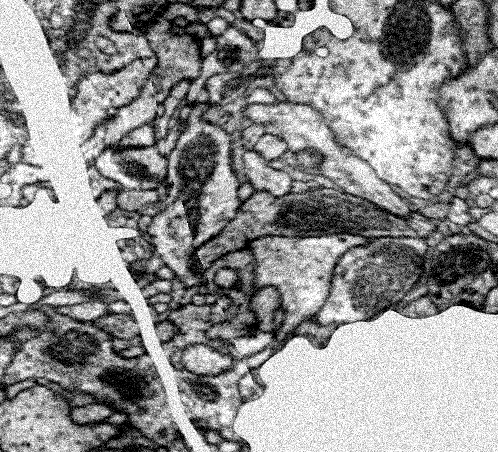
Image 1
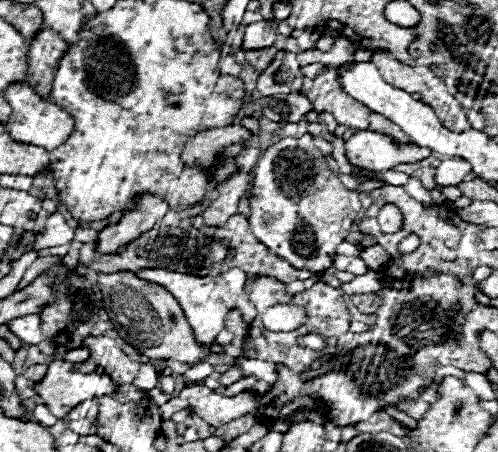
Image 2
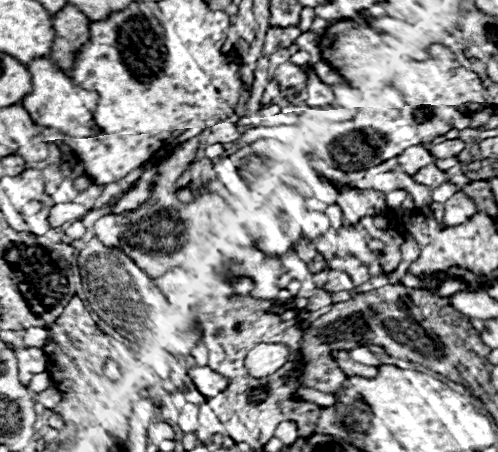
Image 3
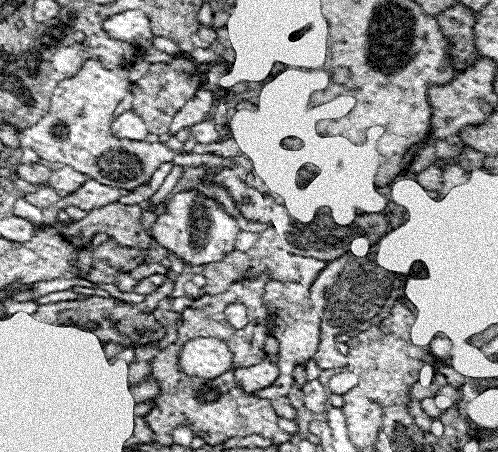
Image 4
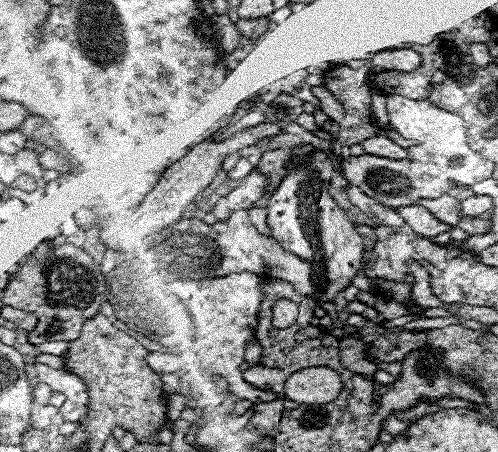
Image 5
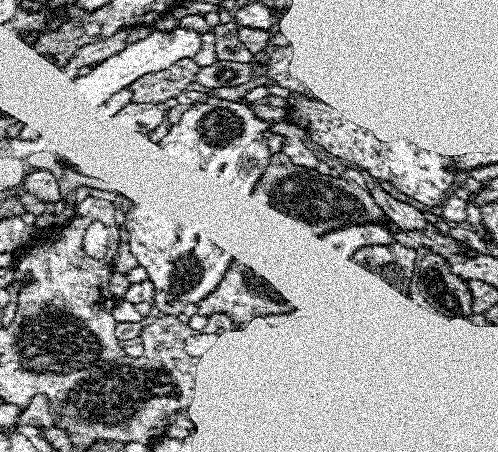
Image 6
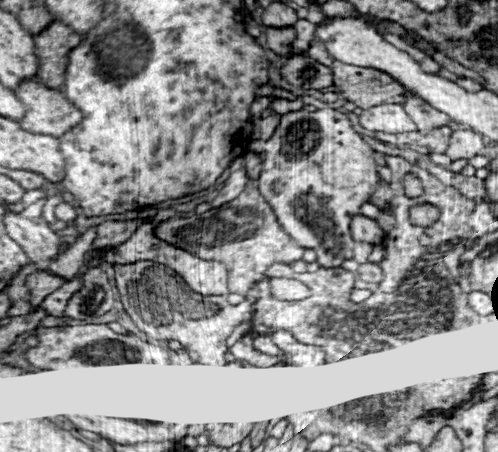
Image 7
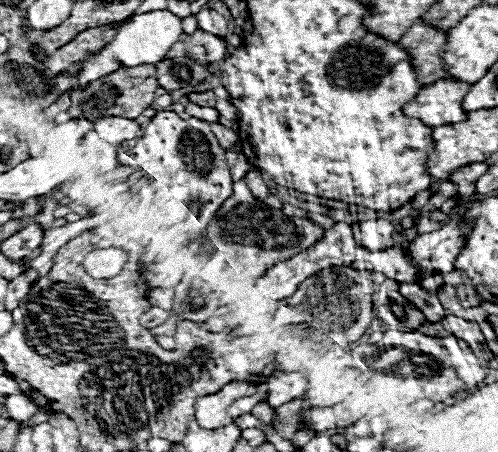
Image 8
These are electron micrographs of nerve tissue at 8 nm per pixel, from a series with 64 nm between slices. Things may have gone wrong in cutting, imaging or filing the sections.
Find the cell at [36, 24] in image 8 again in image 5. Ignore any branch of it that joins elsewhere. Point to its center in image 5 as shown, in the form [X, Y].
[406, 61]

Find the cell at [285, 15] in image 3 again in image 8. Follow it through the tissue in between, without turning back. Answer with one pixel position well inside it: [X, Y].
[211, 22]

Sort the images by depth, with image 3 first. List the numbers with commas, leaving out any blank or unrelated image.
3, 4, 5, 1, 2, 6, 7, 8

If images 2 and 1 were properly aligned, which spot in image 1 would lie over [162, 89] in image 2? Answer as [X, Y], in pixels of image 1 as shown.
[353, 61]

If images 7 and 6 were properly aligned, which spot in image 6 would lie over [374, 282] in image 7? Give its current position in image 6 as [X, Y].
[125, 337]

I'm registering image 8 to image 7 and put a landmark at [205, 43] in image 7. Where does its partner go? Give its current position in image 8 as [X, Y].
[278, 65]

